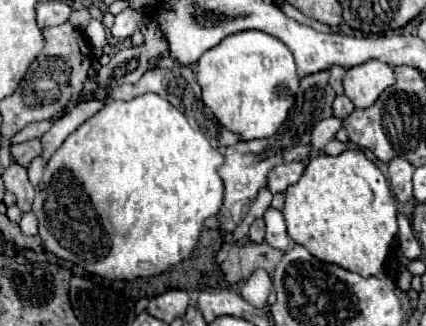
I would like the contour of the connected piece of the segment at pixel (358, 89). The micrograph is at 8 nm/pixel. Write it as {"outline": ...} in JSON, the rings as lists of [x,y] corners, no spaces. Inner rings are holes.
{"outline":[[[372,59],[356,65],[344,75],[344,95],[354,103],[356,109],[368,109],[376,103],[380,93],[394,83],[392,67]]]}

